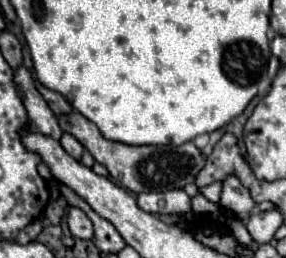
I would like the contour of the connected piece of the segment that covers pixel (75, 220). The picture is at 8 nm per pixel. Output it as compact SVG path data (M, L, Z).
M71 208L71 210L69 210L67 224L69 224L69 230L71 230L71 234L73 234L75 238L81 238L81 240L91 240L91 238L93 238L93 224L91 224L91 220L85 216L83 210Z

